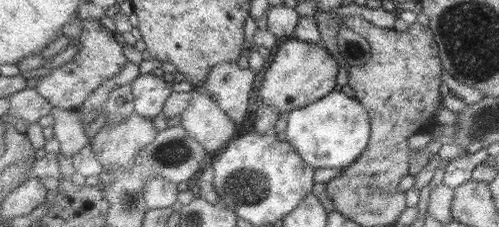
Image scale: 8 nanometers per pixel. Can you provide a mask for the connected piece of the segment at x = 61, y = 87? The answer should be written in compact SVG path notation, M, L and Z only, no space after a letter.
M83 19L83 21L82 32L75 38L79 49L75 60L53 69L49 75L40 77L35 87L37 93L45 97L52 108L80 109L89 95L99 89L102 83L119 74L128 61L123 55L123 48L115 40L115 33L107 30L97 19Z

